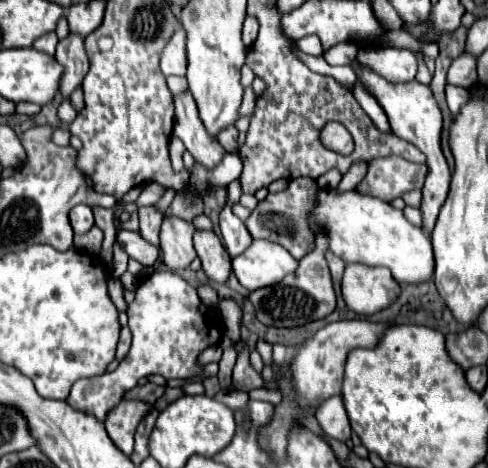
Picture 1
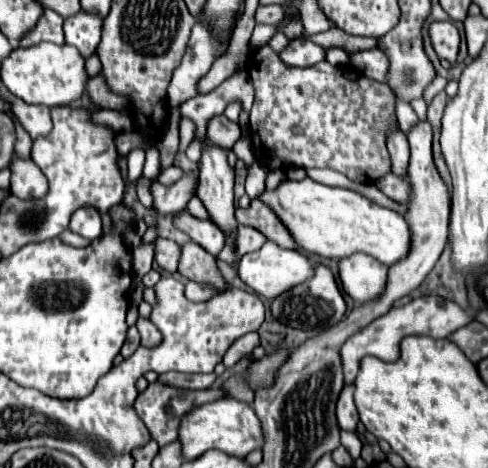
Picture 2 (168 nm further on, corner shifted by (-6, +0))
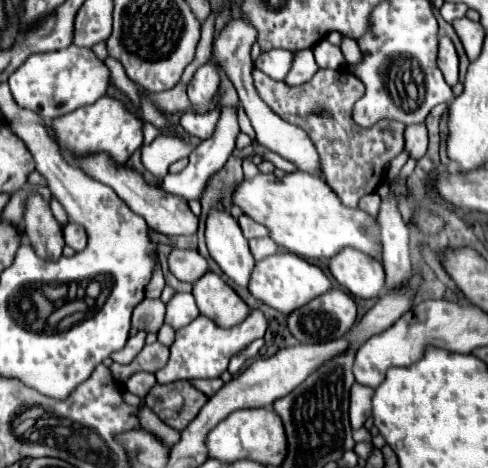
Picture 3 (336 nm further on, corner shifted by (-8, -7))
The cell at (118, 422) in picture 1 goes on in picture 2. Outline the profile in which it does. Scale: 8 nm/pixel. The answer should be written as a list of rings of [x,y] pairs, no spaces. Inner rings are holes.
[[[152,383],[148,385],[146,391],[142,391],[138,397],[136,397],[136,403],[134,403],[134,409],[138,413],[138,417],[142,419],[142,423],[146,425],[146,429],[150,431],[150,435],[164,447],[172,441],[178,439],[178,423],[180,423],[180,417],[184,413],[188,413],[192,407],[196,405],[202,405],[202,403],[208,403],[208,401],[214,401],[214,399],[220,399],[224,395],[222,389],[206,389],[206,391],[184,391],[184,389],[174,389],[174,387],[164,387],[160,383]]]

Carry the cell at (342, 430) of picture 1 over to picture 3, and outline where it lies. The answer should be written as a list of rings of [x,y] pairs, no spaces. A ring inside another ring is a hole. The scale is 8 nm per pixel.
[[[354,384],[350,390],[350,424],[354,430],[364,426],[366,418],[372,414],[372,392],[374,388]]]

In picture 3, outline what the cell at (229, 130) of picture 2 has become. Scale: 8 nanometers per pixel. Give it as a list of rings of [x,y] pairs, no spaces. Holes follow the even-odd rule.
[[[212,110],[204,116],[198,116],[198,114],[182,114],[180,116],[180,126],[192,134],[192,136],[198,136],[202,140],[210,138],[214,134],[214,128],[216,128],[216,122],[218,122],[218,110]]]

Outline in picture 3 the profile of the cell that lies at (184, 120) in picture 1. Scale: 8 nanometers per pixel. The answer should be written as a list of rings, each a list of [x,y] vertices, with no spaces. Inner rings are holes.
[[[210,212],[206,220],[206,246],[224,274],[240,288],[248,288],[254,256],[238,222],[228,212]]]

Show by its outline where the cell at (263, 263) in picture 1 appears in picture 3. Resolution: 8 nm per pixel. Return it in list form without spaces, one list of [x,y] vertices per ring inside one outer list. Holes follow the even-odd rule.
[[[280,252],[274,256],[268,256],[260,262],[256,262],[256,268],[252,272],[252,280],[250,280],[250,294],[268,304],[270,308],[282,312],[282,314],[292,314],[296,308],[302,308],[308,300],[314,300],[316,296],[322,296],[324,292],[328,292],[332,288],[328,276],[314,264],[306,262],[304,258],[290,254],[290,252]]]

